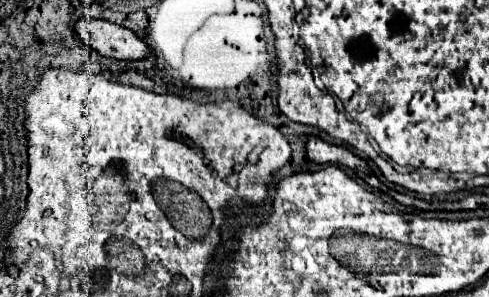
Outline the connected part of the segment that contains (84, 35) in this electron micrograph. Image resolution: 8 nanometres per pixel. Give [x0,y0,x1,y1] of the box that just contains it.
[74,18,150,60]

